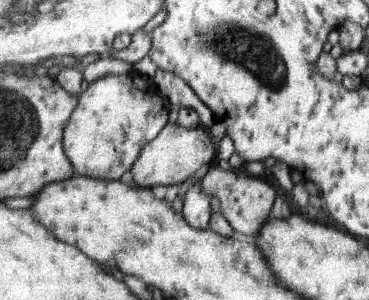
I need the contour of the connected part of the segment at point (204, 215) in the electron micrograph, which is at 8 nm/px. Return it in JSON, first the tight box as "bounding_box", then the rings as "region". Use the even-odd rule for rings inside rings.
{"bounding_box":[181,185,212,229],"region":[[[198,185],[190,187],[185,194],[183,209],[181,209],[185,221],[196,229],[210,228],[210,219],[212,218],[211,197],[204,194]]]}

